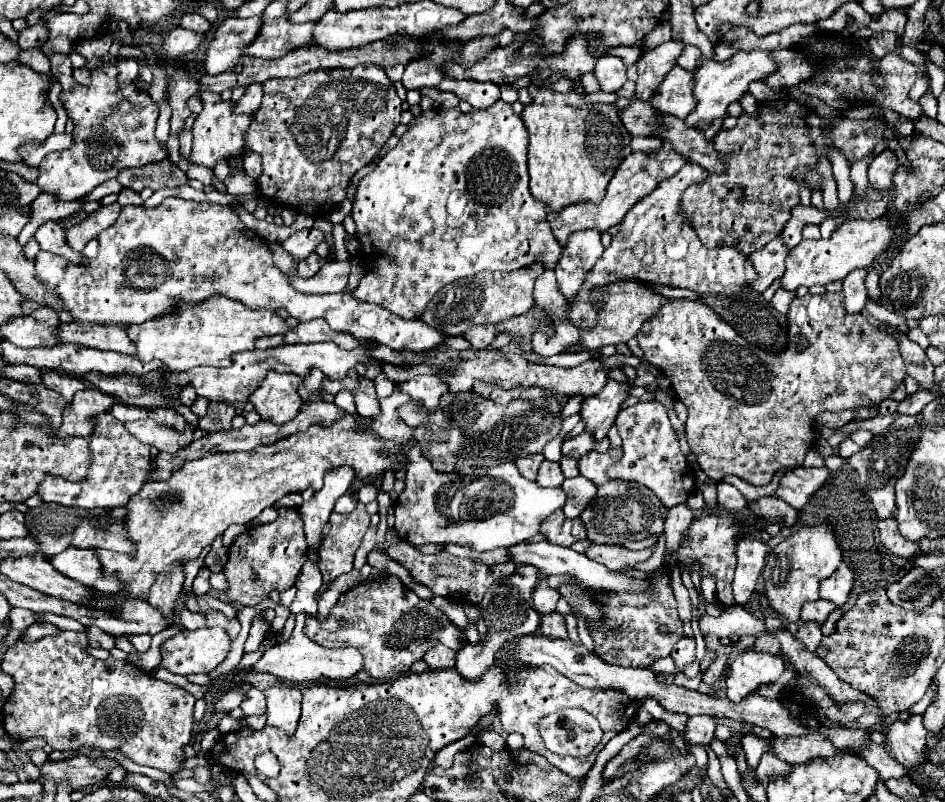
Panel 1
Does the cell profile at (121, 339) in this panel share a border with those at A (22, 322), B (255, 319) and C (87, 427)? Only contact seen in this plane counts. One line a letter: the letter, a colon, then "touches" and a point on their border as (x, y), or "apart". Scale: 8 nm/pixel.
A: touches (57, 332)
B: touches (131, 340)
C: apart

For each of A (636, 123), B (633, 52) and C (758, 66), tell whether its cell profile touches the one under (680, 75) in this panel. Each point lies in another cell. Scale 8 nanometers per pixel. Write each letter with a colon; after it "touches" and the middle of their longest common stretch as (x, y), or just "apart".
A: touches (653, 108)
B: apart
C: touches (694, 96)

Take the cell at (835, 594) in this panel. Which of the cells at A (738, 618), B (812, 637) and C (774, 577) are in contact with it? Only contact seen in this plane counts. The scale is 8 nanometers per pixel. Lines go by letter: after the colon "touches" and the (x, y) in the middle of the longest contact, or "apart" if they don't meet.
A: apart
B: apart
C: touches (826, 577)

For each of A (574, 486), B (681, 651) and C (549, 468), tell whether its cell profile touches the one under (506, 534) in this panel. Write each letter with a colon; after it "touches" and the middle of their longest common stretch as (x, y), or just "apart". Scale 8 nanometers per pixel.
A: touches (566, 496)
B: apart
C: touches (546, 486)

